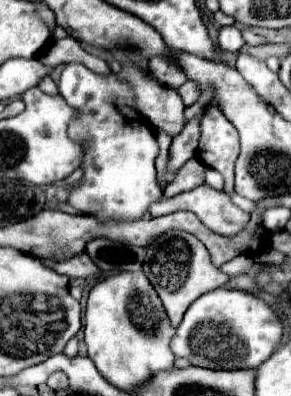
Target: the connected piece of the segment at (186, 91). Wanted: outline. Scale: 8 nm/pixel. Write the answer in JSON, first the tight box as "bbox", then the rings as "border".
{"bbox":[178,80,200,107],"border":[[[187,80],[179,89],[178,92],[186,107],[191,106],[200,96],[197,85],[190,80]]]}

